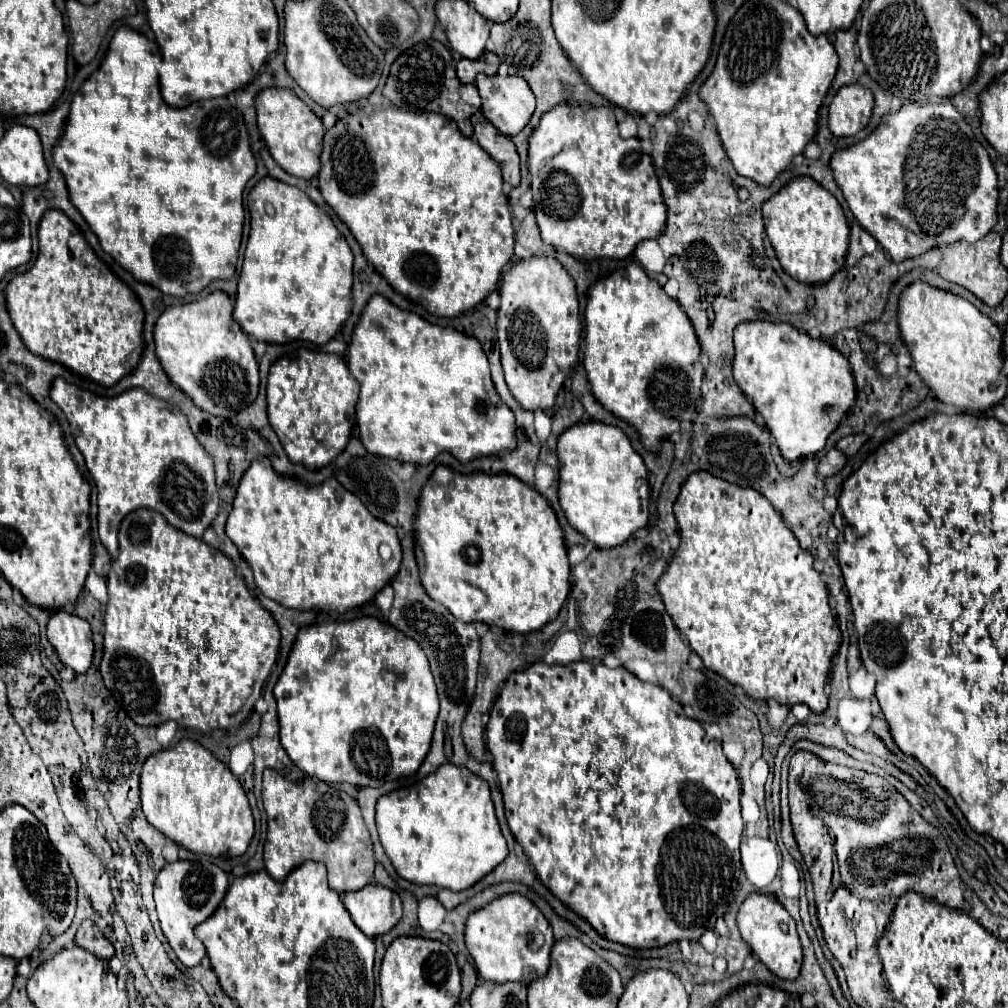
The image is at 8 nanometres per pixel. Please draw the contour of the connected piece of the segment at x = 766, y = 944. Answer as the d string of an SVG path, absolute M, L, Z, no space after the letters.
M749 893L737 913L737 927L743 941L751 947L753 955L759 957L763 965L767 965L781 979L795 979L801 971L803 953L801 943L795 931L795 921L787 913L787 909L765 893Z

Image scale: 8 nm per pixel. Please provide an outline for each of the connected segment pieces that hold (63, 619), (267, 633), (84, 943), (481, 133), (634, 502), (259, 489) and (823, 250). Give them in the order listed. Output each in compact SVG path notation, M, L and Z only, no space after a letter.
M59 609L49 617L47 637L59 659L75 673L85 673L89 669L93 661L93 639L85 619Z
M137 509L129 513L119 527L119 557L111 563L111 569L107 573L107 589L109 589L109 601L105 605L105 647L103 647L103 661L101 661L101 675L105 681L105 687L111 691L115 701L125 709L125 713L137 723L137 725L159 725L165 721L175 721L181 727L199 729L203 733L211 733L209 725L215 723L215 729L239 723L243 715L247 715L249 709L253 709L255 701L261 697L261 687L271 673L271 667L277 659L279 651L279 627L273 619L273 615L261 607L261 603L249 595L245 581L235 573L233 563L229 557L225 557L219 549L209 547L201 539L189 537L181 533L179 529L173 529L161 513L153 509Z
M83 921L75 933L75 943L83 949L87 949L89 953L93 953L95 957L101 959L111 959L115 955L113 945L103 937L103 933L97 929L97 925L93 921Z
M477 111L471 117L471 123L477 143L499 163L503 181L507 181L511 187L517 187L521 173L519 173L519 155L513 141L499 129L495 129L481 111Z
M581 421L557 439L559 503L573 529L597 547L617 547L649 523L649 481L641 455L615 425Z
M269 459L253 461L241 477L225 533L251 565L261 593L291 609L317 607L343 613L351 607L359 607L371 601L375 593L393 579L401 563L401 545L395 529L385 521L375 519L337 479L307 487L297 479L277 475Z
M795 177L763 203L763 221L767 237L781 261L785 273L805 283L825 283L845 263L849 245L849 227L839 201L815 179Z

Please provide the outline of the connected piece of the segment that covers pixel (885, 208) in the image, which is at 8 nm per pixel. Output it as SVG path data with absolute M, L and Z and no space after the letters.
M949 101L925 105L903 103L899 111L883 115L879 127L867 139L835 151L829 167L855 219L897 263L959 239L975 243L985 237L997 221L997 173L989 153Z

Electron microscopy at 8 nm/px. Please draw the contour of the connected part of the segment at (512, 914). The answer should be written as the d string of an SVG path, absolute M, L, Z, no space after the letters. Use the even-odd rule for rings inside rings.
M507 893L497 897L489 905L469 913L465 923L465 945L475 961L479 977L495 983L505 983L505 981L529 983L545 975L549 969L553 933L543 913L527 897L519 893ZM529 933L543 935L543 947L531 949L527 941Z

